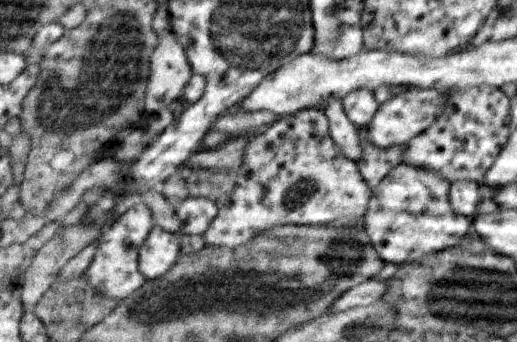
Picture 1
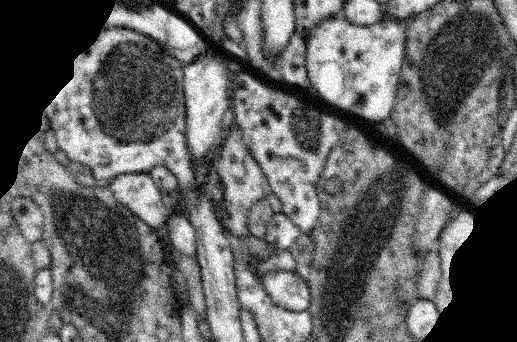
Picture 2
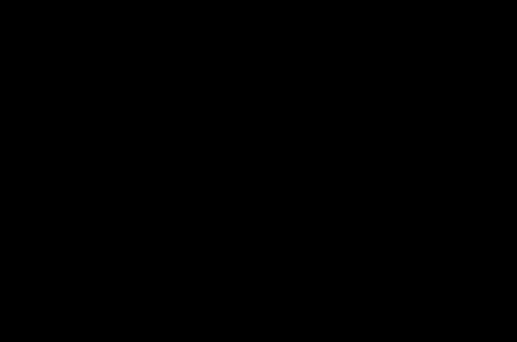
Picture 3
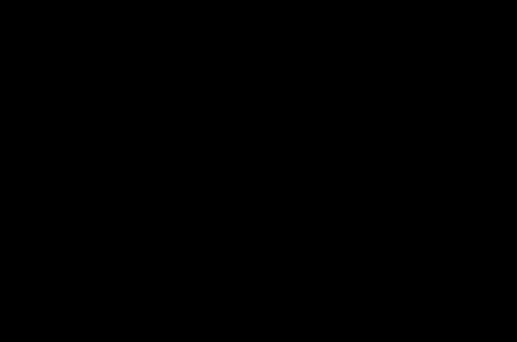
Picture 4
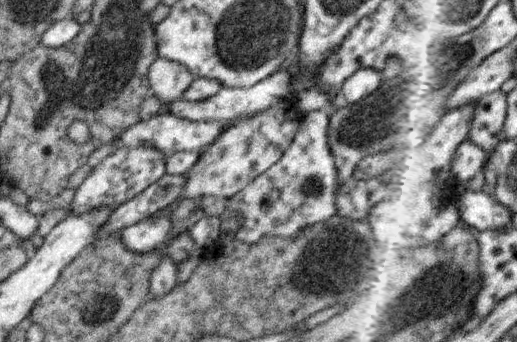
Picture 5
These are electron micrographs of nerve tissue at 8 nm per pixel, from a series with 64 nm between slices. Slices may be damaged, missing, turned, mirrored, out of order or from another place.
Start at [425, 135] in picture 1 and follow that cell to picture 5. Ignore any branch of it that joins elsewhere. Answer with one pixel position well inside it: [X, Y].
[487, 131]

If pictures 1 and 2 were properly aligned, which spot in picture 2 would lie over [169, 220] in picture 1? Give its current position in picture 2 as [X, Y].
[268, 262]

